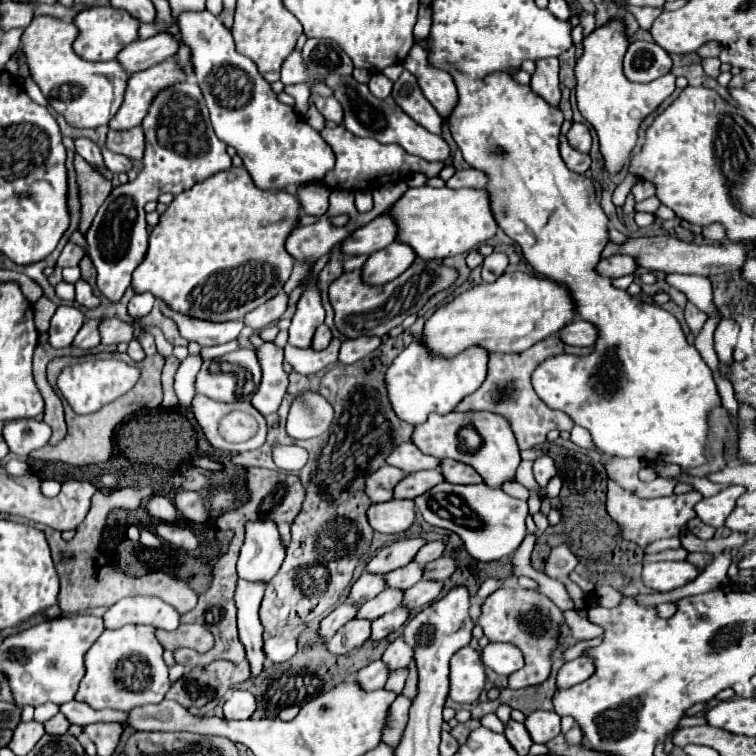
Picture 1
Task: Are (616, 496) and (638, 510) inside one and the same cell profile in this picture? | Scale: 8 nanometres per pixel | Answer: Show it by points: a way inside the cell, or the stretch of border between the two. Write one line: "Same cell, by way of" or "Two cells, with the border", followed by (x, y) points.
Same cell, by way of (627, 500)

